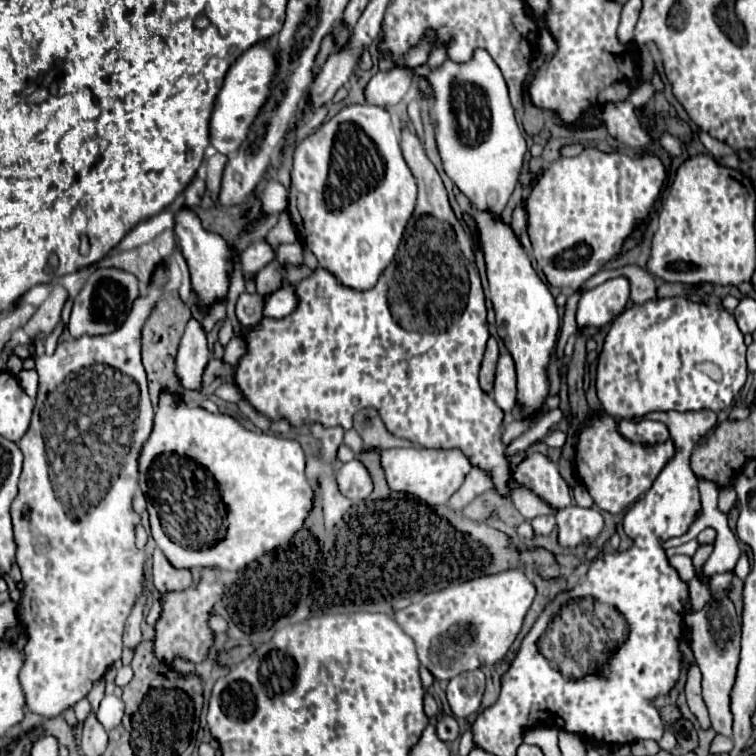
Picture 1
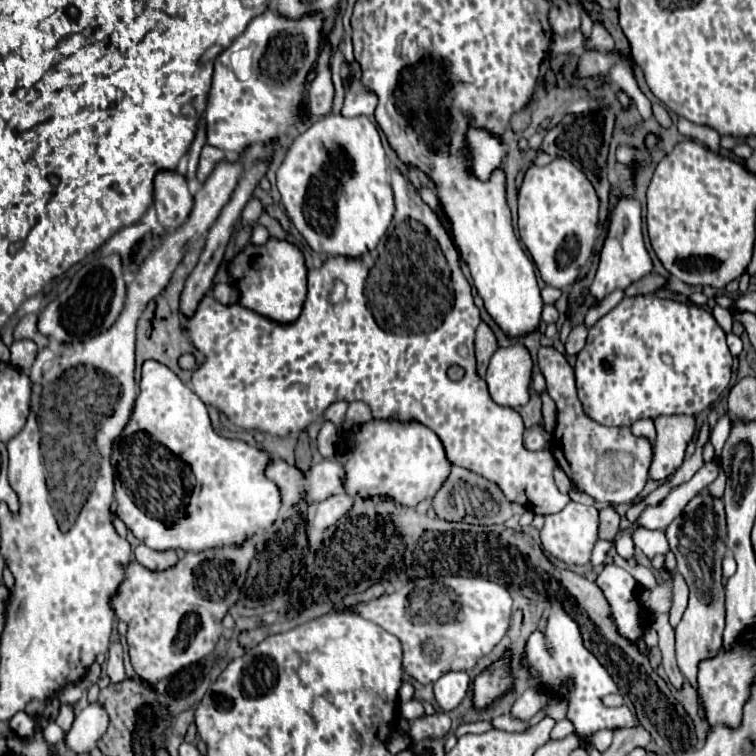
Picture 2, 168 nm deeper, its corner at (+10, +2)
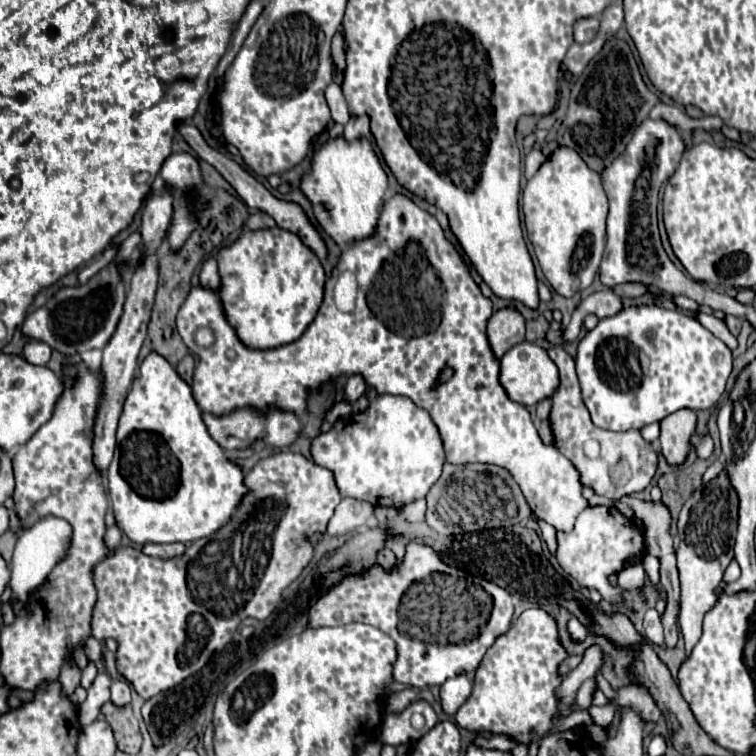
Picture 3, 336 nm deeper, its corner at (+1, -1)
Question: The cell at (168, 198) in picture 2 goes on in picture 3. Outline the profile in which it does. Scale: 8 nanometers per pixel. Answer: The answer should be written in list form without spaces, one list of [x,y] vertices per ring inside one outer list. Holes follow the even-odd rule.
[[[172,153],[166,157],[162,163],[162,179],[166,185],[178,191],[188,191],[188,189],[200,189],[202,187],[202,173],[198,167],[198,159],[190,153]]]

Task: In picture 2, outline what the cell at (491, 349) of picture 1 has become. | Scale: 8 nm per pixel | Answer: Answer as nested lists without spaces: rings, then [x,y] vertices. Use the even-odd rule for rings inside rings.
[[[481,322],[477,328],[477,338],[475,338],[475,356],[477,356],[477,374],[483,378],[489,358],[493,356],[493,352],[497,350],[497,338],[491,332],[491,328]]]

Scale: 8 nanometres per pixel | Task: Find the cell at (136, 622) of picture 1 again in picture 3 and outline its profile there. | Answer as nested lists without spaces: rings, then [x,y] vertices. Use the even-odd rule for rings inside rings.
[[[114,681],[112,683],[112,697],[110,701],[116,707],[124,707],[130,703],[130,685],[126,681]]]

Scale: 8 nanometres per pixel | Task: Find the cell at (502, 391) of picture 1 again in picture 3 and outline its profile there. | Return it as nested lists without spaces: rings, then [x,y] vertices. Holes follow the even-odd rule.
[[[522,341],[522,343],[514,345],[510,351],[506,351],[506,355],[502,357],[500,381],[506,389],[506,393],[510,395],[510,399],[518,401],[522,405],[536,405],[544,399],[550,399],[554,395],[554,391],[558,389],[558,383],[560,383],[558,367],[548,357],[546,349],[542,349],[540,345],[528,343],[528,341]]]

